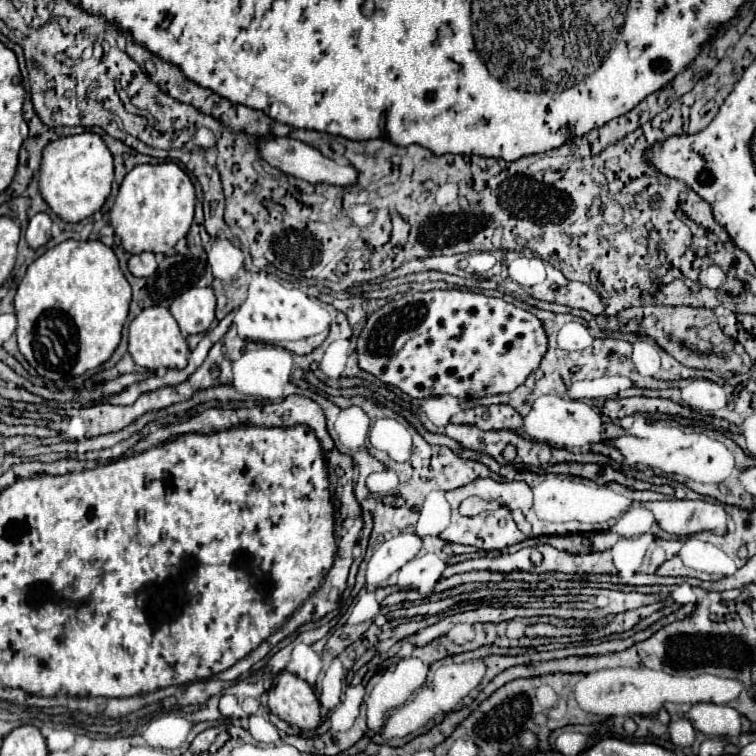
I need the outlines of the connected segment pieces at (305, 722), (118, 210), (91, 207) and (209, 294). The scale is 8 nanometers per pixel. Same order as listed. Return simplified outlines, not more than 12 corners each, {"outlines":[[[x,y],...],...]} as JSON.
{"outlines":[[[276,676],[268,708],[300,730],[322,722],[312,686]],[[178,164],[124,176],[110,224],[130,254],[188,234],[194,184]],[[94,132],[50,142],[40,194],[80,222],[102,208],[112,154]],[[190,288],[170,304],[182,334],[214,322],[212,288]]]}

